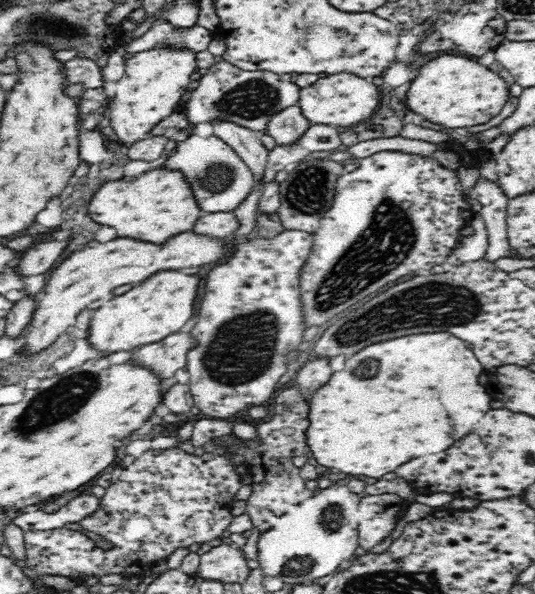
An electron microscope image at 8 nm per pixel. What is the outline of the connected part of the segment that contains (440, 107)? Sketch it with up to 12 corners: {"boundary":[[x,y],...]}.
{"boundary":[[462,56],[420,68],[404,104],[444,129],[484,124],[510,97]]}

